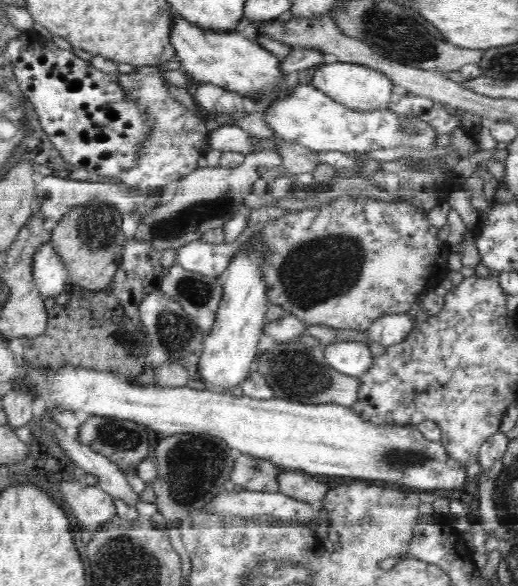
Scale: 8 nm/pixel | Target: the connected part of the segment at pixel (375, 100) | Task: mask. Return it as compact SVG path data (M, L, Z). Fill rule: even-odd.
M332 62L323 63L313 74L310 84L317 90L322 90L333 100L344 103L353 110L374 110L379 107L388 107L389 100L396 87L392 80L379 70L361 65L360 63Z

